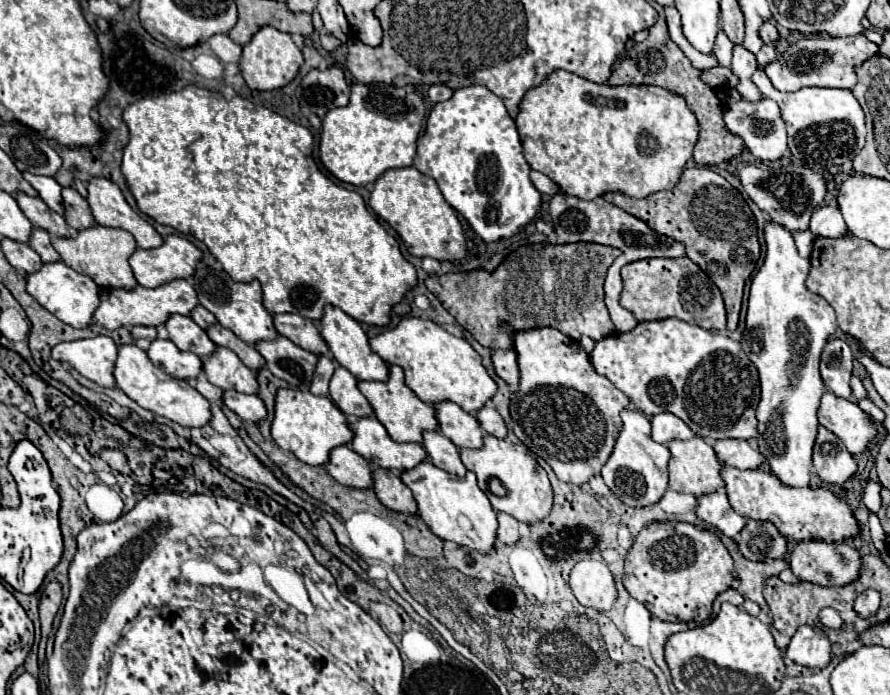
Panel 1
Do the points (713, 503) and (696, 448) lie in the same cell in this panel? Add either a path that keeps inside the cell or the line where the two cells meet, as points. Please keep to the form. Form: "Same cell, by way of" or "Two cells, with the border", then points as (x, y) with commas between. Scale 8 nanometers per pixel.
Two cells, with the border (698, 498), (703, 495), (708, 495), (709, 493), (717, 492), (720, 494), (726, 494)

